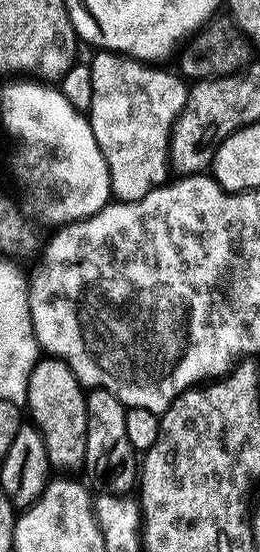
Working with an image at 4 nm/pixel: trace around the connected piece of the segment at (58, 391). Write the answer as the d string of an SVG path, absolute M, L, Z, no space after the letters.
M38 358L29 378L27 408L33 414L32 422L40 431L49 462L57 467L81 467L85 461L87 445L86 392L75 377L73 370L62 359Z

